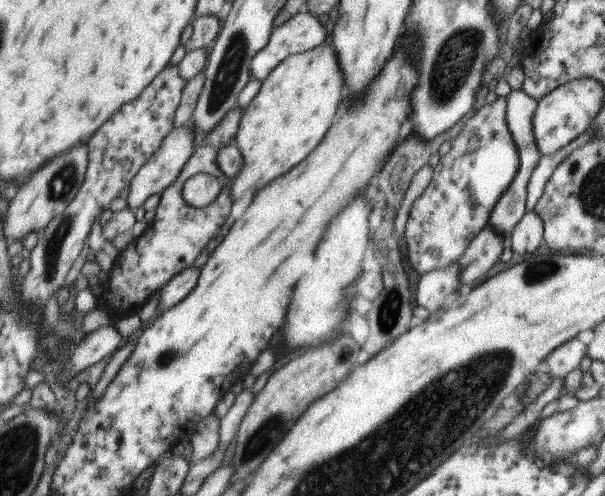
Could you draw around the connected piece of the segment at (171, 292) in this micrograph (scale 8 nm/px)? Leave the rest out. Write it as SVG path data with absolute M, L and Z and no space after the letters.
M190 266L168 283L162 289L161 310L164 312L172 309L172 307L184 301L198 287L202 272L202 268Z

